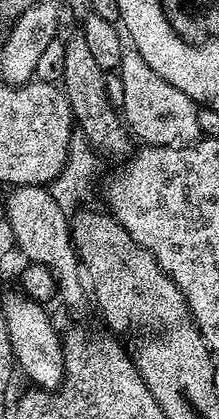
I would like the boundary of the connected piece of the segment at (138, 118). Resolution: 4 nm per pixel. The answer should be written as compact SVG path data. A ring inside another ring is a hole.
M135 50L124 51L118 75L122 78L118 97L122 105L122 119L137 141L148 146L157 144L167 148L183 148L201 139L196 113L198 105L189 96L182 94L182 90L170 86L170 82L154 74L154 70L146 66L146 58L142 58L142 54Z

